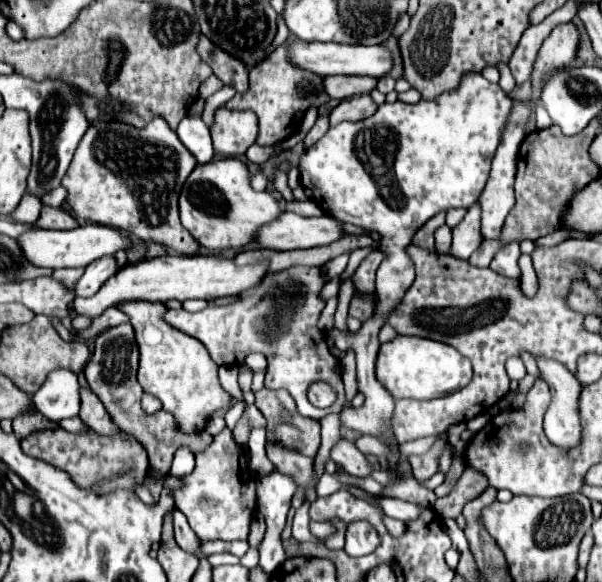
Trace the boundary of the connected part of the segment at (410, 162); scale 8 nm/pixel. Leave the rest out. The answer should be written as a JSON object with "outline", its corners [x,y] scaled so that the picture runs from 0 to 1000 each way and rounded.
{"outline":[[[779,125],[766,146],[762,156],[746,156],[729,163],[719,174],[696,174],[689,180],[656,174],[656,177],[636,177],[623,198],[583,211],[570,208],[556,218],[547,218],[547,225],[523,246],[517,249],[497,273],[497,297],[500,297],[500,314],[520,332],[520,345],[550,373],[586,383],[593,390],[616,390],[633,400],[633,431],[643,435],[643,445],[633,452],[626,462],[626,531],[620,548],[606,552],[596,572],[580,572],[570,576],[560,565],[550,565],[555,595],[576,603],[580,596],[593,610],[593,658],[600,665],[600,675],[606,679],[606,692],[596,703],[570,703],[566,706],[566,730],[596,741],[600,747],[616,747],[633,754],[640,741],[653,744],[650,720],[656,706],[656,686],[653,679],[636,665],[636,658],[626,655],[623,644],[623,624],[626,624],[626,607],[630,607],[630,586],[626,572],[636,562],[636,552],[643,548],[643,538],[650,534],[653,524],[666,517],[673,500],[683,493],[689,479],[686,452],[679,448],[673,424],[683,418],[686,400],[693,390],[709,383],[719,369],[729,363],[746,363],[769,356],[776,359],[786,352],[799,328],[802,318],[812,308],[816,294],[816,273],[822,266],[822,256],[829,249],[829,232],[832,222],[842,211],[842,198],[849,191],[849,170],[842,160],[822,146],[802,136],[796,125]]]}

